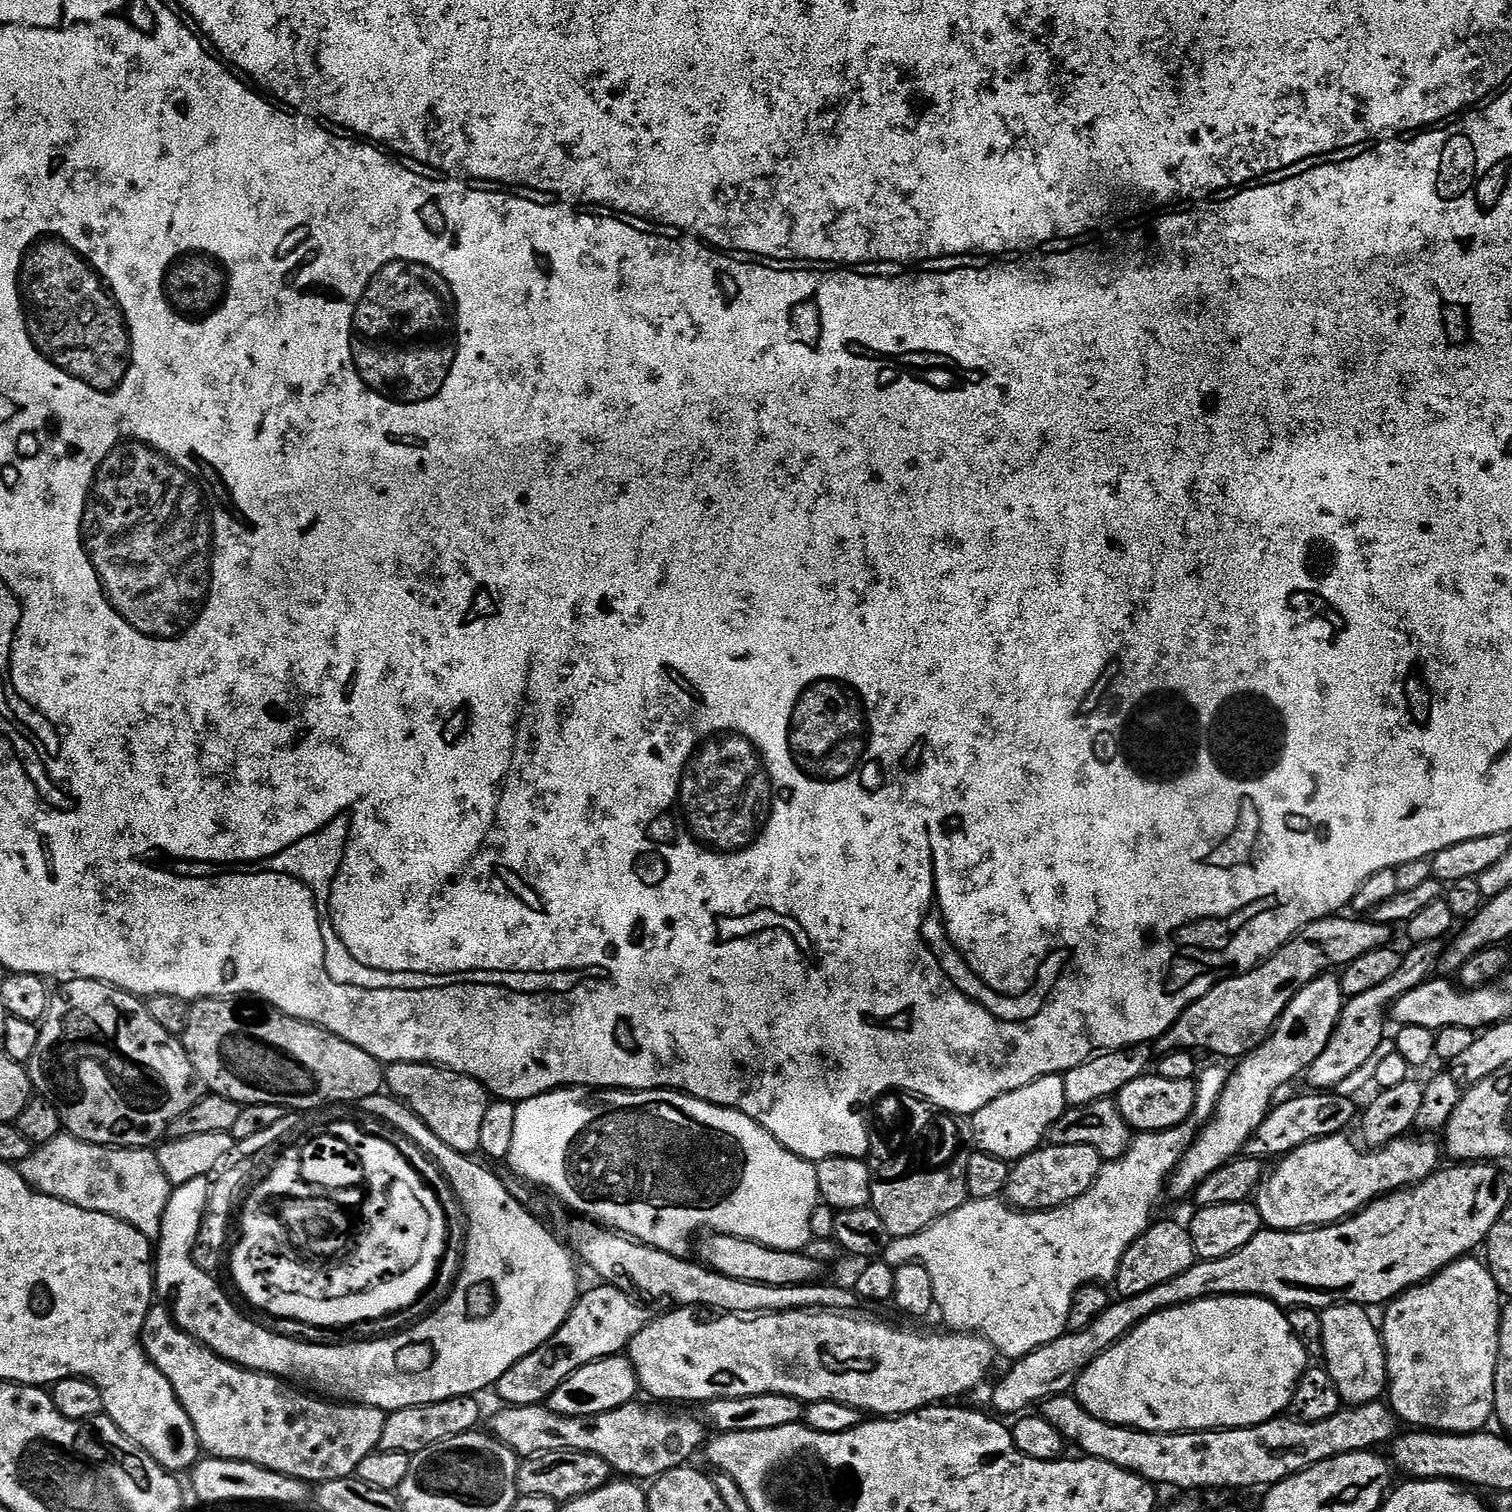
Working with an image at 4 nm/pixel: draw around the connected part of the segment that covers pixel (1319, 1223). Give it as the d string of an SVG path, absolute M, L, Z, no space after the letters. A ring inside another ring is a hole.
M1344 1134L1327 1136L1306 1146L1298 1146L1298 1150L1288 1153L1275 1165L1277 1168L1273 1172L1271 1169L1261 1179L1260 1186L1254 1193L1254 1203L1260 1211L1261 1221L1269 1229L1278 1232L1298 1232L1305 1228L1322 1228L1326 1224L1337 1224L1340 1220L1347 1220L1349 1216L1356 1215L1373 1200L1379 1200L1389 1192L1398 1192L1410 1184L1417 1184L1441 1167L1442 1148L1437 1141L1435 1144L1432 1141L1435 1139L1432 1138L1397 1138L1378 1148L1365 1150L1359 1143L1351 1144L1346 1137Z

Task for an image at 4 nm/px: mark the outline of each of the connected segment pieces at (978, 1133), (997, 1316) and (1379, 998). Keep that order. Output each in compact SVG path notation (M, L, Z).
M1063 1075L1043 1076L982 1106L982 1110L975 1112L967 1121L966 1132L975 1151L985 1152L999 1160L1015 1162L1045 1143L1050 1126L1054 1126L1054 1122L1058 1122L1058 1118L1062 1118L1069 1107Z
M1185 1122L1179 1128L1167 1128L1161 1132L1141 1132L1133 1135L1131 1144L1117 1160L1101 1163L1100 1172L1096 1176L1096 1181L1090 1186L1090 1190L1086 1190L1086 1194L1074 1198L1069 1204L1063 1204L1057 1208L1045 1208L1043 1212L1030 1212L1017 1210L1000 1198L995 1200L973 1200L969 1198L965 1200L962 1206L958 1206L958 1210L938 1218L918 1234L889 1239L882 1253L882 1258L894 1269L900 1268L903 1264L921 1264L926 1270L926 1274L930 1274L930 1282L934 1282L934 1298L936 1299L934 1308L937 1313L940 1311L941 1318L948 1323L945 1325L954 1332L983 1337L999 1355L1001 1352L1002 1355L1009 1356L1009 1361L1015 1362L1020 1357L1030 1354L1064 1335L1068 1326L1070 1302L1079 1288L1087 1284L1100 1284L1105 1282L1104 1280L1115 1281L1116 1271L1122 1262L1122 1254L1126 1254L1129 1246L1145 1232L1149 1224L1153 1223L1152 1207L1155 1206L1160 1192L1162 1196L1168 1177L1171 1176L1176 1164L1184 1157L1184 1152L1194 1139L1194 1128L1191 1128L1190 1125L1191 1123Z
M1438 940L1417 944L1409 949L1408 956L1406 952L1401 959L1398 971L1389 980L1382 982L1382 986L1374 986L1374 990L1366 990L1366 994L1353 996L1345 1003L1340 1020L1336 1023L1334 1034L1328 1039L1328 1045L1306 1069L1309 1089L1335 1089L1350 1074L1360 1072L1363 1064L1368 1059L1371 1061L1381 1051L1379 1048L1380 1043L1384 1040L1386 1010L1391 1009L1392 1003L1398 998L1402 998L1402 994L1414 990L1414 986L1423 984L1425 980L1429 979L1433 975L1432 967L1438 964L1446 951L1445 945Z

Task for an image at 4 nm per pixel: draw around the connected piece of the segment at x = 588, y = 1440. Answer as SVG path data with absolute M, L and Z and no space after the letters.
M641 1402L623 1404L609 1412L594 1414L593 1416L563 1416L554 1414L544 1404L527 1404L526 1406L504 1406L501 1412L492 1416L492 1421L486 1425L487 1431L495 1439L505 1444L517 1457L527 1458L537 1456L543 1452L561 1452L562 1450L574 1450L586 1454L598 1454L612 1467L613 1473L624 1478L631 1478L636 1482L651 1482L663 1472L669 1472L671 1468L678 1468L689 1463L688 1460L696 1451L701 1451L705 1443L706 1428L699 1419L691 1420L688 1416L667 1416L663 1407L647 1408Z

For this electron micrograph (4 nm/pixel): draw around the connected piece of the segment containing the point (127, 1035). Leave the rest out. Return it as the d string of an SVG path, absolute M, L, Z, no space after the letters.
M72 978L67 983L68 985L64 988L64 1000L68 1003L69 1012L68 1017L64 1020L64 1045L60 1048L60 1065L52 1072L52 1080L56 1083L54 1107L57 1115L60 1116L60 1127L69 1136L77 1136L79 1140L85 1140L103 1148L148 1148L151 1145L152 1123L155 1122L156 1115L163 1108L170 1107L171 1104L187 1105L193 1099L192 1091L198 1088L196 1071L192 1069L192 1063L186 1054L184 1045L173 1033L162 1030L162 1026L158 1026L158 1022L154 1022L154 1018L150 1018L145 1001L141 997L97 980Z

